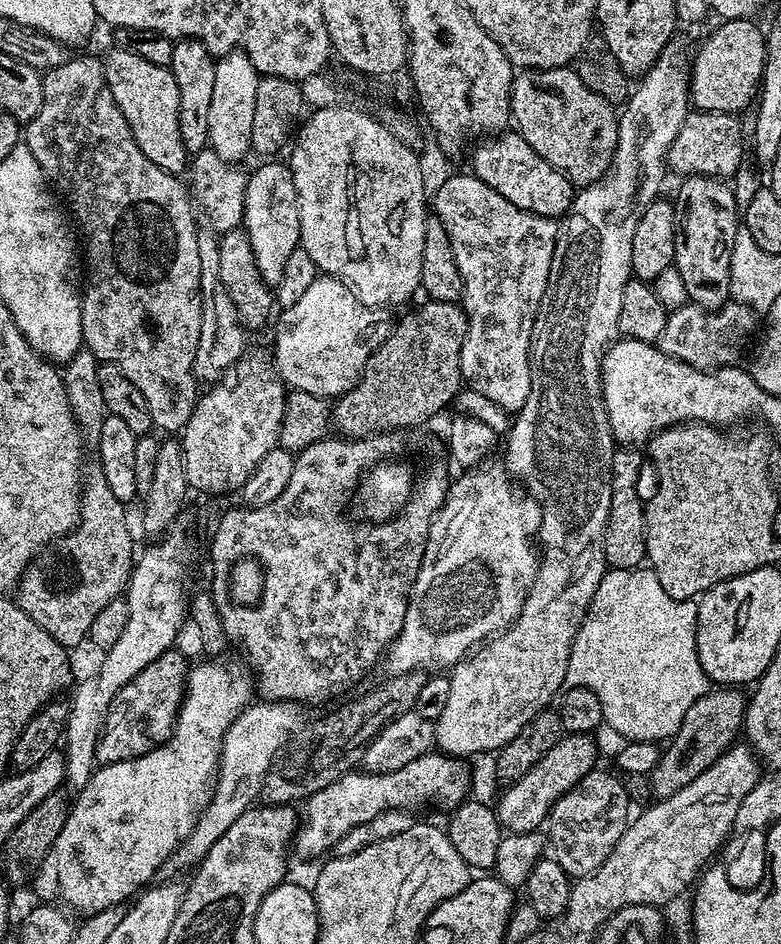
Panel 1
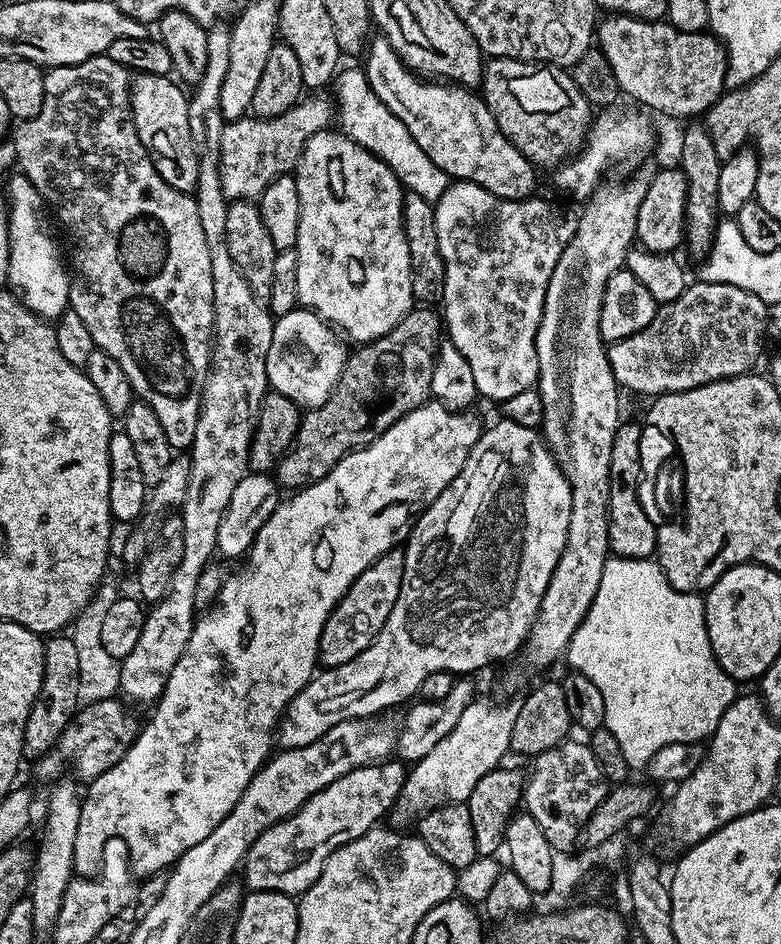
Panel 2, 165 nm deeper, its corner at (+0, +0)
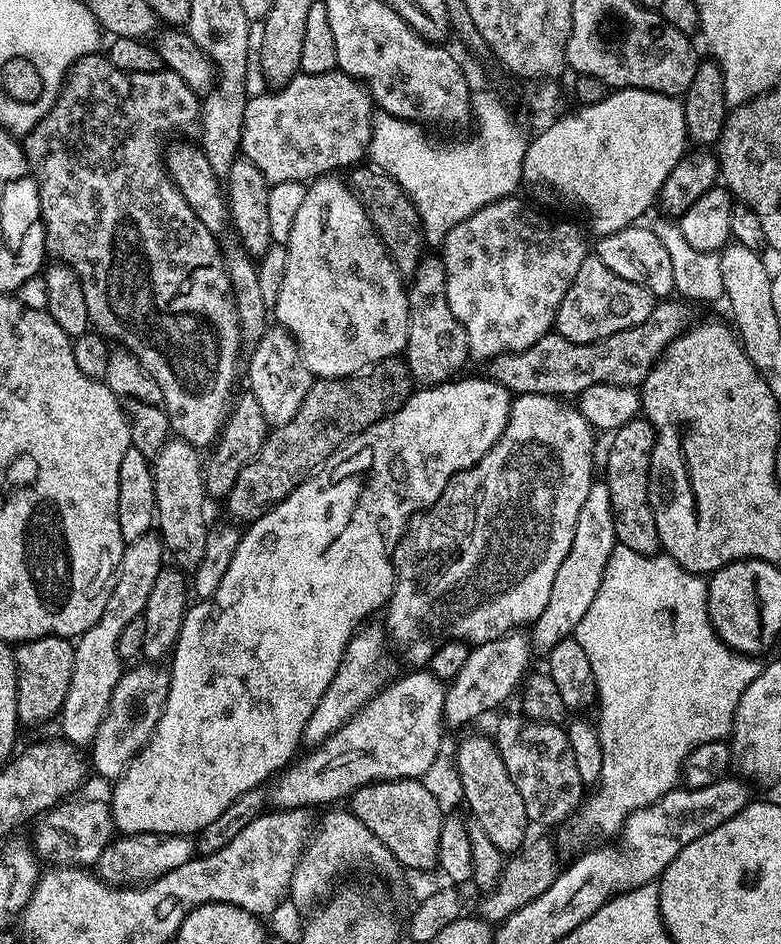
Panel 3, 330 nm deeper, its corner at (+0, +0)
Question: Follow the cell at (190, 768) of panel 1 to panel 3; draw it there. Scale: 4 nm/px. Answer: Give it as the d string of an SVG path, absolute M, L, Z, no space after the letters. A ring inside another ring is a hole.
M492 378L464 379L424 386L413 391L412 397L399 410L385 416L365 432L352 437L340 451L329 458L327 464L313 472L302 482L302 486L292 491L281 504L273 504L264 515L247 525L248 532L246 528L241 535L238 550L234 550L234 558L230 562L230 570L222 574L222 582L218 582L218 590L214 590L209 600L193 603L184 616L184 625L179 638L176 639L174 655L171 657L173 658L172 664L170 663L172 681L168 687L164 713L156 724L152 739L128 763L128 769L111 785L110 807L112 822L117 833L137 836L139 832L152 832L155 836L191 837L192 832L200 832L203 828L210 827L239 796L254 791L263 780L271 781L277 773L292 763L297 755L296 747L301 747L304 739L306 722L310 722L310 714L314 714L318 702L322 702L322 694L326 694L326 686L330 686L349 640L361 627L360 619L378 611L379 608L381 611L392 598L392 591L396 585L394 557L409 531L410 521L421 510L427 510L436 503L436 499L442 494L442 490L446 490L453 476L465 472L467 468L473 468L490 451L494 442L500 440L502 430L508 424L513 401L509 391Z

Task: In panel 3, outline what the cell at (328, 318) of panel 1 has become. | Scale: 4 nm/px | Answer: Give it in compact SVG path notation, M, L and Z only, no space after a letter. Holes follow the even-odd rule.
M269 327L251 352L252 357L248 360L247 387L254 394L254 398L258 398L258 404L262 406L262 412L266 414L269 425L279 426L290 422L290 418L298 414L298 406L302 406L302 398L306 398L314 379L311 370L304 365L295 337L283 327Z

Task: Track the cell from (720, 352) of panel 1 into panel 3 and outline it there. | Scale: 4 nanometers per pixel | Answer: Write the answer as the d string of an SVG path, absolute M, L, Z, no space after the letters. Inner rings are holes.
M674 298L657 301L646 321L593 343L572 343L560 333L548 333L522 352L496 357L490 364L491 377L516 396L538 394L568 398L566 396L579 395L586 388L598 384L641 387L673 341L691 325L690 312L686 307L685 303Z

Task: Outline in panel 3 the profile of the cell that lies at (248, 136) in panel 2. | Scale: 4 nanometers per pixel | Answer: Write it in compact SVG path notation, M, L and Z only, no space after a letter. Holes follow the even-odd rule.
M333 70L317 76L295 76L284 88L265 91L265 96L253 95L244 111L242 142L243 159L254 162L267 178L269 185L278 182L311 181L335 173L336 168L351 169L365 159L372 137L374 101L367 88L359 80L353 80L345 72Z

